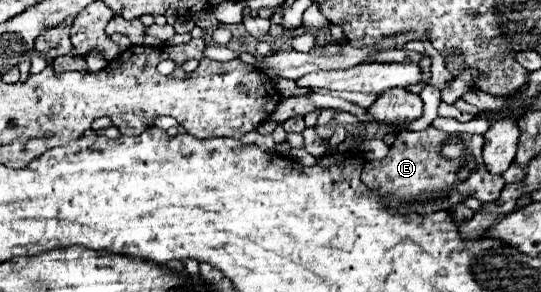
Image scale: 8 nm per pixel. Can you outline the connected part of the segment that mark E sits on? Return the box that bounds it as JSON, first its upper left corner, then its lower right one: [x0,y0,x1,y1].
[362,126,506,214]

